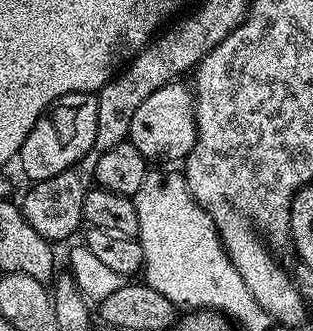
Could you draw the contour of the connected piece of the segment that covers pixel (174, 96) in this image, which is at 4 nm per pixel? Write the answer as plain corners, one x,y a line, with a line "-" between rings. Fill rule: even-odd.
176,81
149,93
145,102
133,113
133,125
129,125
127,139
149,161
176,159
182,161
193,149
197,129
195,128
195,96
192,88

